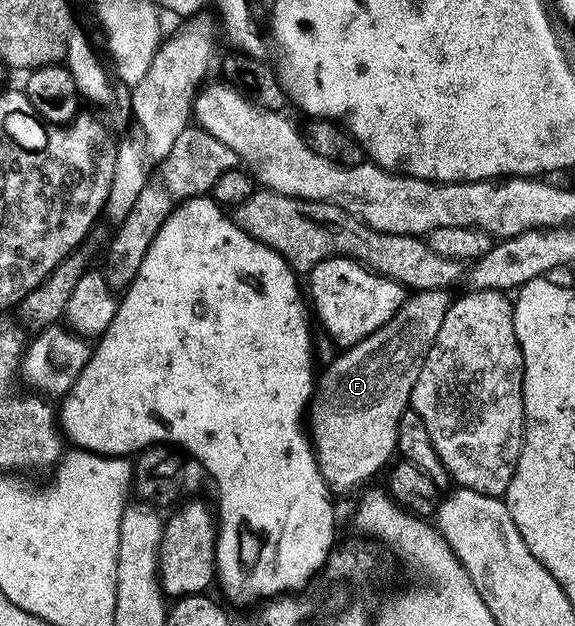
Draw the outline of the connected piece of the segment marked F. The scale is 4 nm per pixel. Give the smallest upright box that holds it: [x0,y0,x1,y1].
[308,290,450,492]

